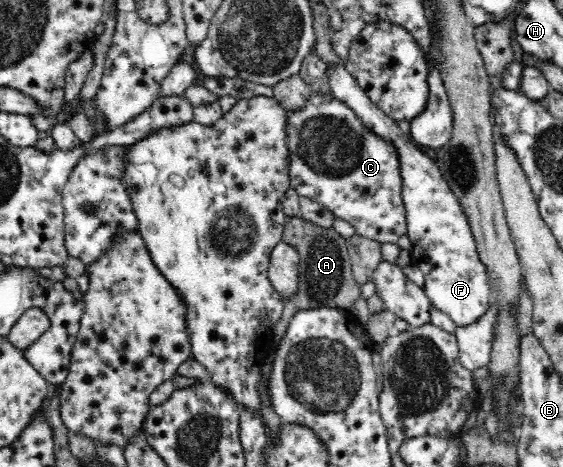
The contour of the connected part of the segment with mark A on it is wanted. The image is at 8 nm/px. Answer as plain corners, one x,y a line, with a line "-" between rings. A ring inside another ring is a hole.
287,218
283,229
282,241
295,247
299,253
299,282
293,296
282,297
284,302
281,318
272,326
271,336
277,346
285,336
291,318
300,310
311,310
331,306
336,309
350,310
360,297
360,284
352,273
352,258
349,252
348,239
339,235
333,227
323,228
304,218

